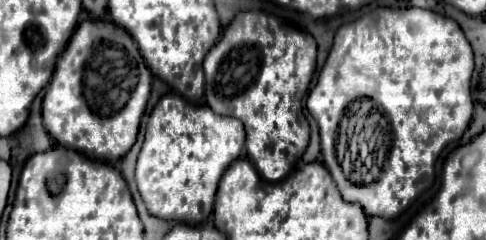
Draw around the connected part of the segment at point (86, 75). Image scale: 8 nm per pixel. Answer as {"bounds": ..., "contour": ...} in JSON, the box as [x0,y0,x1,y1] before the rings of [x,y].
{"bounds":[42,21,152,163],"contour":[[[82,21],[72,35],[68,47],[58,57],[56,71],[46,85],[46,95],[42,101],[42,117],[44,127],[52,135],[52,139],[68,149],[76,149],[86,157],[116,163],[120,161],[136,143],[140,117],[146,109],[146,101],[150,95],[152,73],[146,67],[136,41],[128,35],[126,29],[118,27],[112,21]]]}

